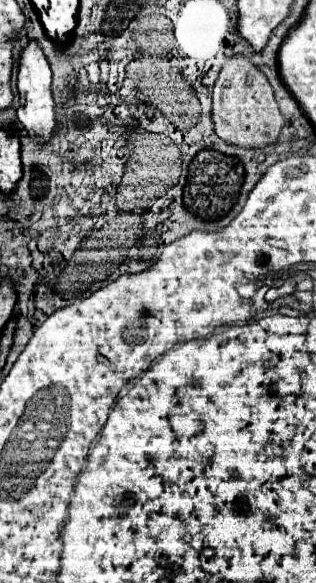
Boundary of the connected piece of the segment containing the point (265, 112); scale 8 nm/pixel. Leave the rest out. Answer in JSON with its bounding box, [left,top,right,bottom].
[213,55,285,147]

